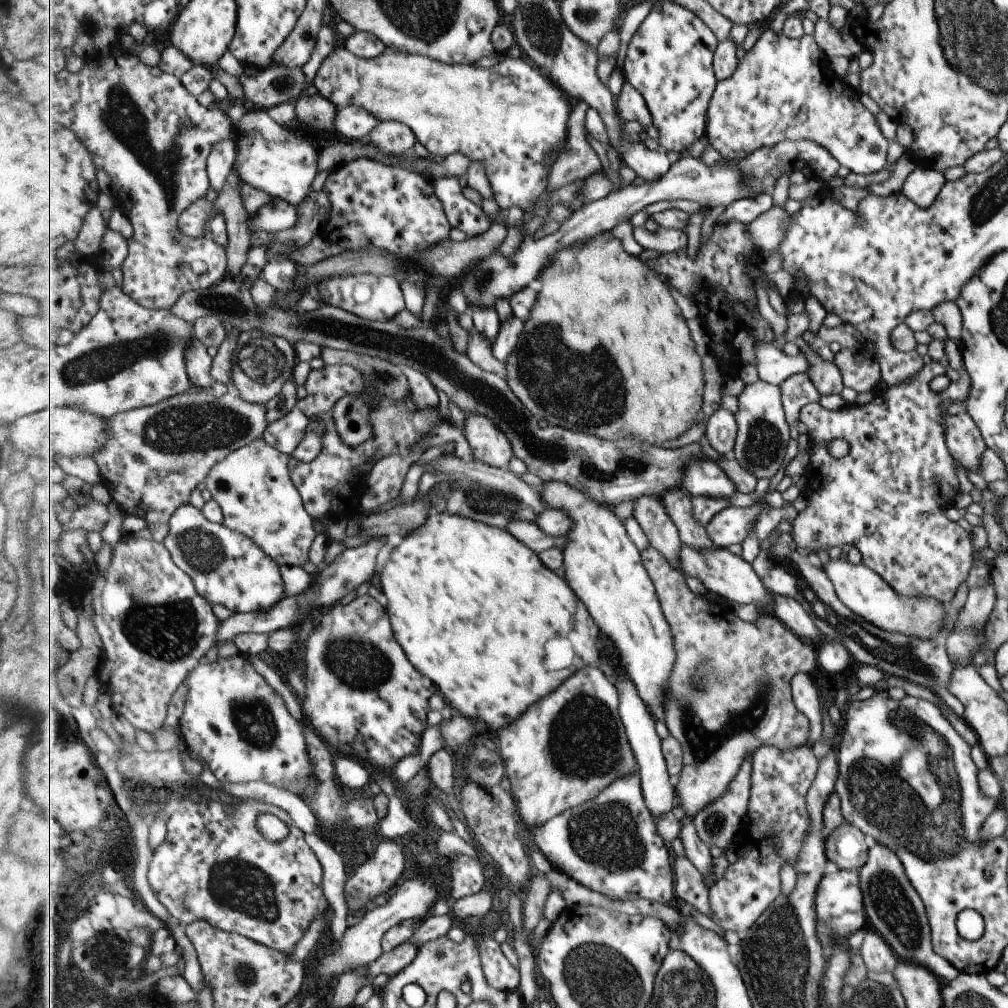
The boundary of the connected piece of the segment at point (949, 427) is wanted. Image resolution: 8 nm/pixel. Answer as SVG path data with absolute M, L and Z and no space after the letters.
M969 415L956 419L945 416L940 422L948 453L962 468L978 472L978 460L986 444Z

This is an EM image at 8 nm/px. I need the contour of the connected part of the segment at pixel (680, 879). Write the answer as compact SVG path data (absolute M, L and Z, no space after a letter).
M675 855L676 894L701 912L711 916L710 887L705 886L702 872L686 857Z

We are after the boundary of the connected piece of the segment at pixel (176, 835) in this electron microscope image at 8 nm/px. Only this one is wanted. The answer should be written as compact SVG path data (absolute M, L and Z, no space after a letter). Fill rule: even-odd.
M193 796L176 805L167 822L164 841L153 852L148 870L149 882L159 901L184 926L198 921L209 922L219 930L241 934L263 946L290 954L313 919L323 915L329 907L322 884L322 862L307 842L303 830L286 810L269 803L243 801L242 804L227 804L217 800L198 800ZM265 813L273 813L289 825L291 834L283 842L267 840L259 832L257 819Z

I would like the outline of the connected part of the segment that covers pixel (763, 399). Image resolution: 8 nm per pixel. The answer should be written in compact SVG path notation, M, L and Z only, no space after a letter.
M761 380L746 385L740 396L740 409L736 419L738 437L733 456L759 481L773 478L785 462L787 444L791 438L790 423L787 422L783 406L782 387Z

